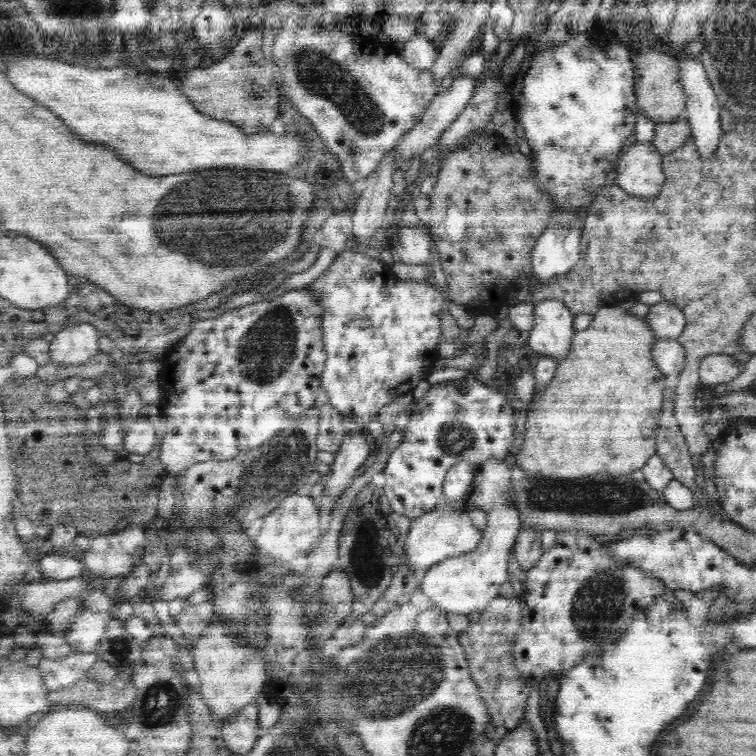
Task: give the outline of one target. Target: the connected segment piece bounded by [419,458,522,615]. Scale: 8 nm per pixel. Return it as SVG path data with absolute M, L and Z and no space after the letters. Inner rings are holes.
M492 458L482 464L477 469L471 490L463 502L468 511L480 509L488 513L483 540L479 546L464 555L446 558L434 564L421 578L419 586L422 592L446 614L469 615L484 611L491 600L500 596L500 587L510 576L508 556L522 529L520 512L516 509L516 505L510 503L510 500L514 500L510 499L512 486L514 486L510 464L512 464L512 458L508 462L505 458L502 460Z

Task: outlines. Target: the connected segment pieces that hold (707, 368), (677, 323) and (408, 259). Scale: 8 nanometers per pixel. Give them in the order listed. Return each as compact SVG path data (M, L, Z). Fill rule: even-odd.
M710 354L702 358L699 366L701 384L729 383L744 372L745 365L728 354Z
M666 300L652 304L643 320L660 339L677 339L687 324L684 312Z
M423 219L419 220L419 227L405 227L403 223L400 224L402 230L398 234L397 245L392 246L396 250L396 254L404 264L425 264L430 260L430 245L431 239L428 235L428 224L423 224Z

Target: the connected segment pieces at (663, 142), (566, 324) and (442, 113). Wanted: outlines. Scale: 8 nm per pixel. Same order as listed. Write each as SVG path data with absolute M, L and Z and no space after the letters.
M676 120L674 122L664 122L656 124L653 146L664 155L682 148L691 136L691 127L689 122L684 120Z
M546 298L534 308L534 326L529 330L529 346L535 357L549 356L560 363L570 352L575 333L575 314L555 298Z
M454 76L451 86L443 92L436 94L426 107L422 118L399 140L398 158L396 158L396 168L400 168L400 164L405 160L412 160L414 156L420 156L427 148L436 144L441 135L456 120L456 117L468 106L468 102L475 93L477 80L476 77L470 76Z

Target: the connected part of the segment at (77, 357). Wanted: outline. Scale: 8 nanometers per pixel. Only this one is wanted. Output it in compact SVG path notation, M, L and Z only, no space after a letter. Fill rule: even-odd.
M77 324L57 331L50 342L50 360L53 363L78 365L88 362L98 352L100 332L92 324Z

